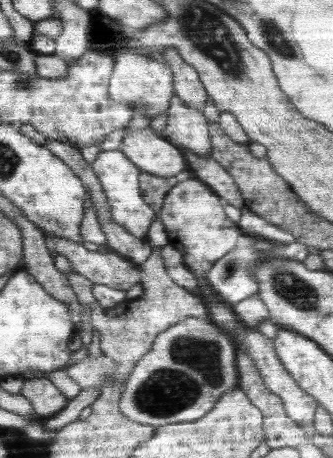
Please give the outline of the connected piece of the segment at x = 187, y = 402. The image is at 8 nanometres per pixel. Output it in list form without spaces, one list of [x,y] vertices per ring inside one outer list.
[[[186,319],[159,333],[153,347],[138,361],[123,386],[121,412],[132,421],[151,425],[154,429],[168,424],[200,420],[212,411],[217,401],[238,385],[236,351],[230,334],[206,319]]]

